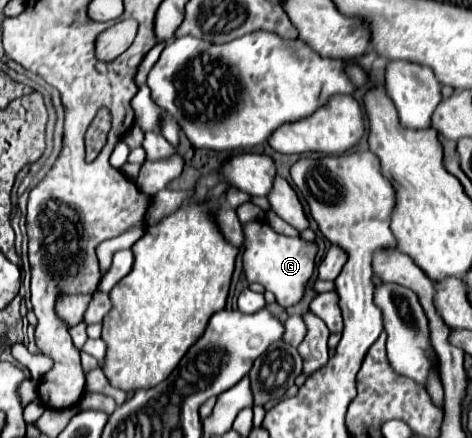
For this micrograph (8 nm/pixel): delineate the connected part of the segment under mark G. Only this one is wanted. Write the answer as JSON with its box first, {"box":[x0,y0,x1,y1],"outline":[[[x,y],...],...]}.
{"box":[243,221,317,307],"outline":[[[261,221],[243,223],[243,271],[249,283],[261,283],[267,291],[275,295],[275,301],[281,307],[291,307],[301,301],[305,287],[315,271],[315,255],[317,243],[303,241],[301,237],[279,235],[271,229],[271,225]]]}

